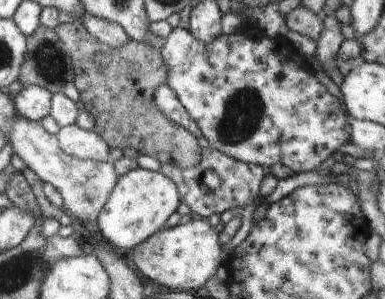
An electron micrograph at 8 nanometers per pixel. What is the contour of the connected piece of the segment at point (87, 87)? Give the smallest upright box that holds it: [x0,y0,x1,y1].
[55,18,201,168]

